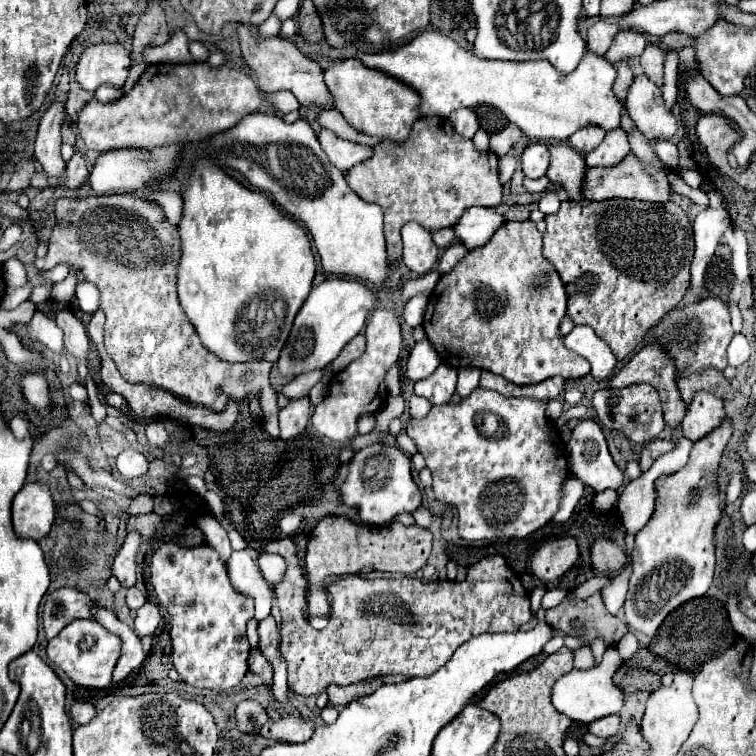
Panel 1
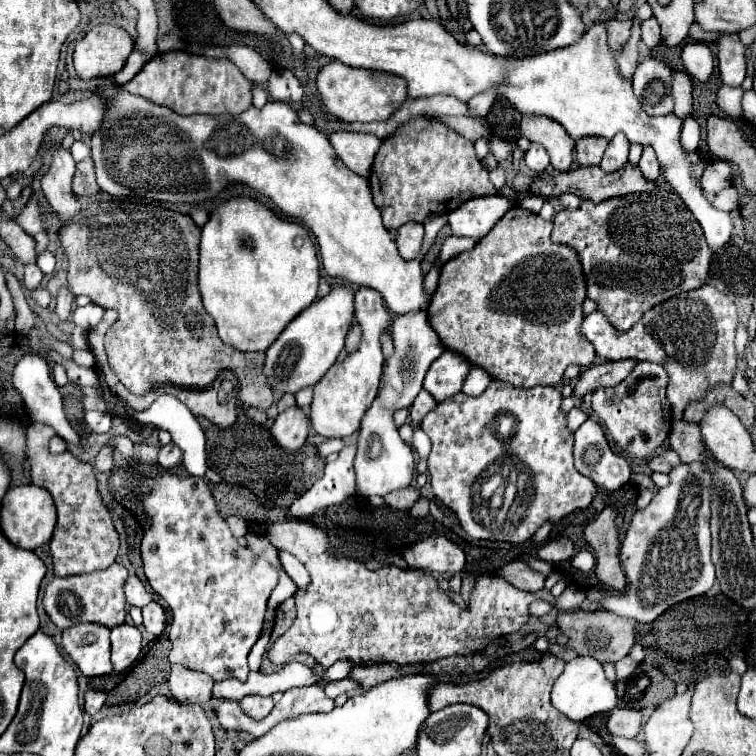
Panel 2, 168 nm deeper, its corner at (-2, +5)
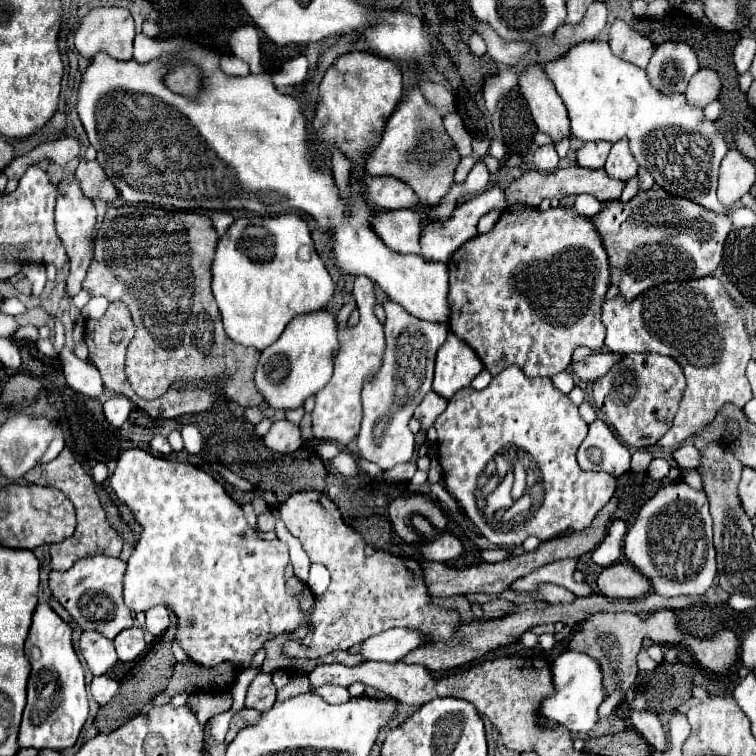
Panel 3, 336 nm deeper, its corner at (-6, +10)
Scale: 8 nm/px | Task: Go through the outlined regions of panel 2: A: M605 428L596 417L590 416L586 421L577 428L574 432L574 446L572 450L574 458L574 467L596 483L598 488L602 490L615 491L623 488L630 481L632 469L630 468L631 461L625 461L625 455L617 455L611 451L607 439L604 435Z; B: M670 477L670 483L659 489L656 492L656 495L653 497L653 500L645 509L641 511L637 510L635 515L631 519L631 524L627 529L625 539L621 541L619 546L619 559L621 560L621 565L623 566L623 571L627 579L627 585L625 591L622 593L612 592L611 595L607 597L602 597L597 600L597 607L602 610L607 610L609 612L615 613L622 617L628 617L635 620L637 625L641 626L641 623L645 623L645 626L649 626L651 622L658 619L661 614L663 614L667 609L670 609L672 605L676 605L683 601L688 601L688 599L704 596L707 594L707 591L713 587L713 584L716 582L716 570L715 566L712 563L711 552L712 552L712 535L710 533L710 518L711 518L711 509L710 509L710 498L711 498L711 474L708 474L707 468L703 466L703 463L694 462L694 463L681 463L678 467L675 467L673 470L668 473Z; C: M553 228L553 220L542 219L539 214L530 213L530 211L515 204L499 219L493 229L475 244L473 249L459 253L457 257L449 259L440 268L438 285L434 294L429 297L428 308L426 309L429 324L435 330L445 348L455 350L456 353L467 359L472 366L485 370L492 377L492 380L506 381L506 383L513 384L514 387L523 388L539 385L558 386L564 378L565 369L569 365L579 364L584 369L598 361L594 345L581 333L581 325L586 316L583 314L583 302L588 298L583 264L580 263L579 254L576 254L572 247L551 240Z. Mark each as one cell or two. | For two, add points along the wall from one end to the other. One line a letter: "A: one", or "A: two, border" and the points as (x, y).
A: one
B: one
C: one

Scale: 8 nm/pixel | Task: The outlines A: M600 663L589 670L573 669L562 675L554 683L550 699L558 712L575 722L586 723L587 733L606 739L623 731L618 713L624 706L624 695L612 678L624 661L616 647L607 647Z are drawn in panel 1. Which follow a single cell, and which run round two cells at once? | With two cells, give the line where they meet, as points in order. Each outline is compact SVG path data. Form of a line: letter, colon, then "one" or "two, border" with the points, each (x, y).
A: two, border (617, 714), (604, 715), (586, 723)

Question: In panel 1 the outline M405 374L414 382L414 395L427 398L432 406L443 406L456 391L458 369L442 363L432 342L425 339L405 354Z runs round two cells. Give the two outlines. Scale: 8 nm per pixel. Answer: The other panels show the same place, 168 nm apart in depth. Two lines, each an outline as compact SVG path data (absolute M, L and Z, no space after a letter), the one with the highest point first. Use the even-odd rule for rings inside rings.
M425 339L414 344L413 349L405 354L407 364L403 362L405 374L409 380L418 382L431 376L431 373L442 363L432 342Z
M441 363L431 376L414 382L414 395L427 398L432 406L443 406L456 391L458 369Z

